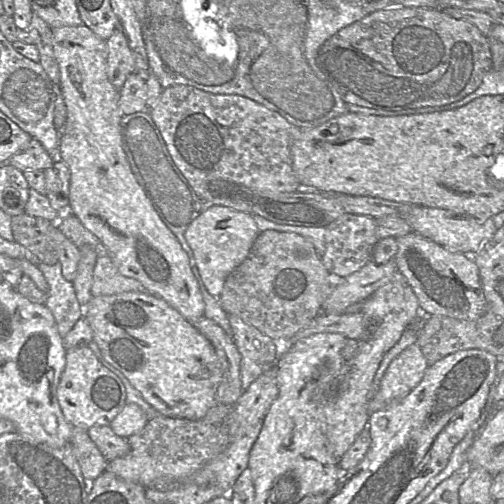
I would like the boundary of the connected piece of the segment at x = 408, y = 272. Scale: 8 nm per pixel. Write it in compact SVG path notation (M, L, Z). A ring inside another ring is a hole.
M414 231L396 240L398 250L394 260L397 269L411 286L423 314L472 321L485 312L486 298L472 258L450 251Z

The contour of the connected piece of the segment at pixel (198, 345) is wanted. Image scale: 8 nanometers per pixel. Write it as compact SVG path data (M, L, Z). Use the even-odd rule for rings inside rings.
M144 291L92 297L84 308L84 317L103 358L121 371L161 416L199 421L218 404L217 390L223 370L217 351L191 322L159 296Z

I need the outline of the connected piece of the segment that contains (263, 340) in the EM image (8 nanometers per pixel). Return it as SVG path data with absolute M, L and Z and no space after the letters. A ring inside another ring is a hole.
M228 315L228 319L231 326L230 335L241 355L240 377L242 388L245 391L258 377L275 366L281 354L278 343L283 342L283 340L271 339L235 315Z

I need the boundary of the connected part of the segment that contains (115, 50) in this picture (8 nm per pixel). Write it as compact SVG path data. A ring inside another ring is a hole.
M117 28L106 40L107 76L111 84L120 90L127 77L135 71L135 60L124 33Z

